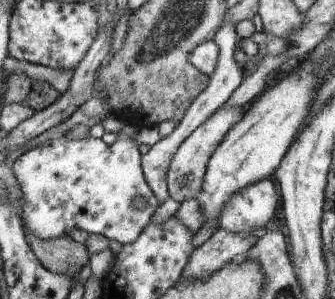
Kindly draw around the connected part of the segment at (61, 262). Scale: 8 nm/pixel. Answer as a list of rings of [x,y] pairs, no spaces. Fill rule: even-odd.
[[[27,230],[26,238],[39,261],[48,270],[58,274],[72,277],[91,257],[91,253],[85,244],[79,244],[69,236],[61,236],[55,240],[44,240],[33,236]]]

